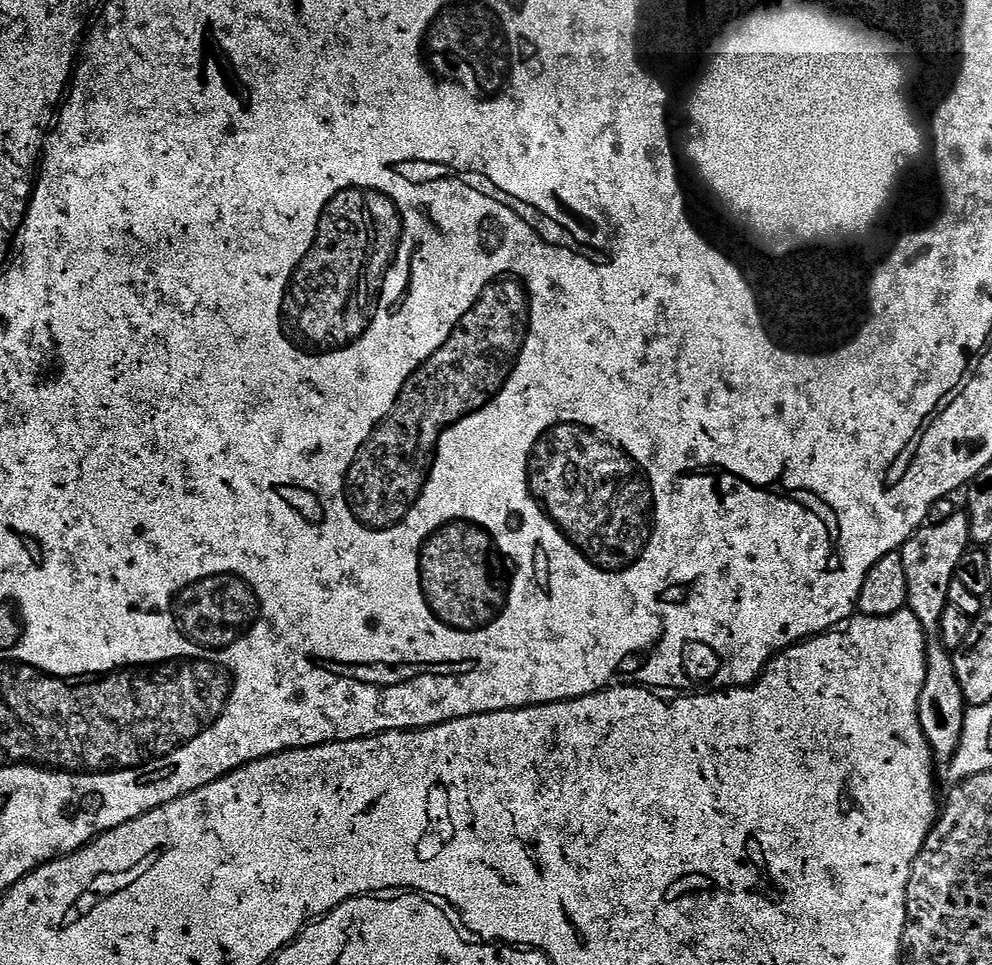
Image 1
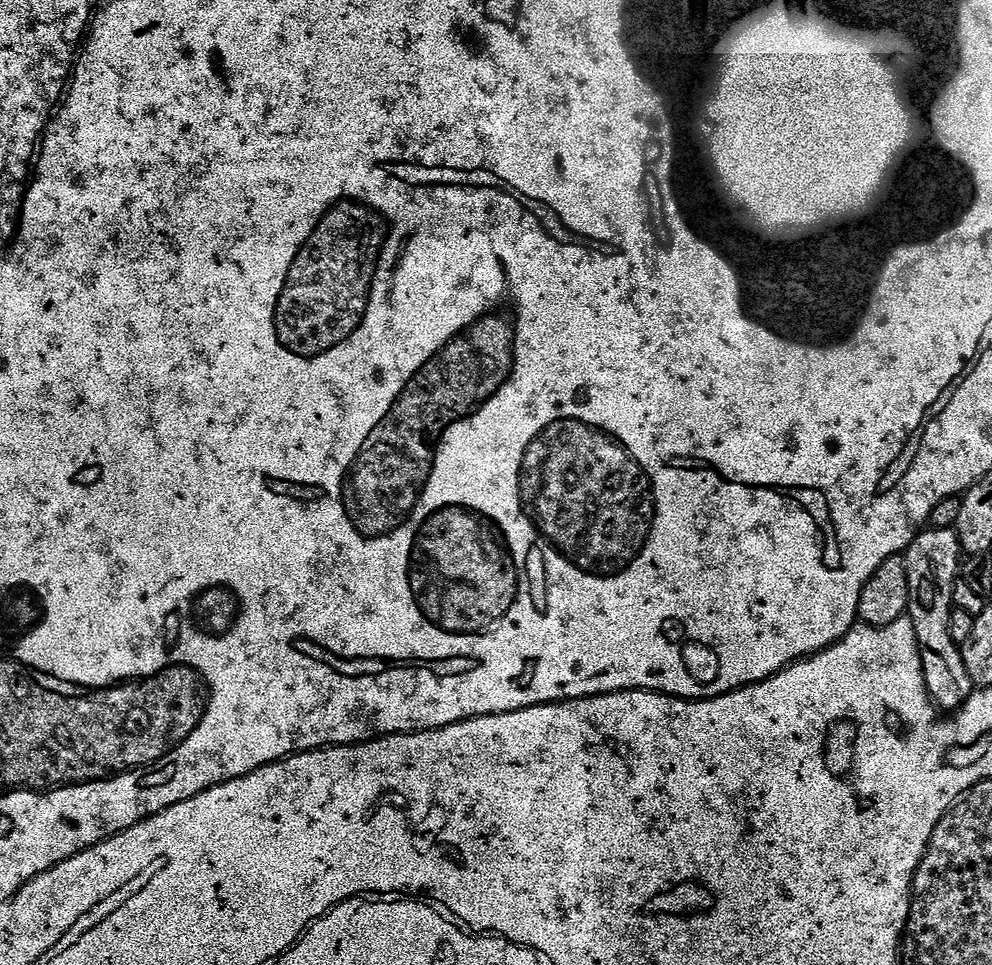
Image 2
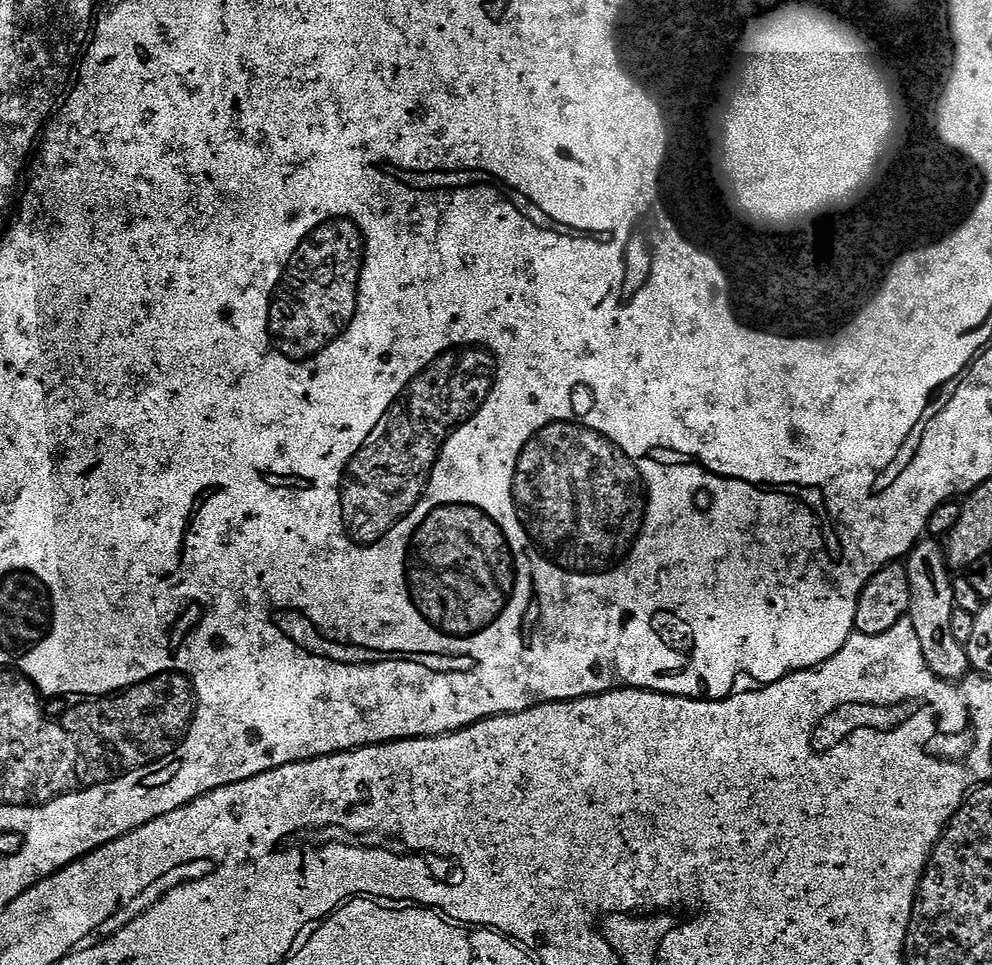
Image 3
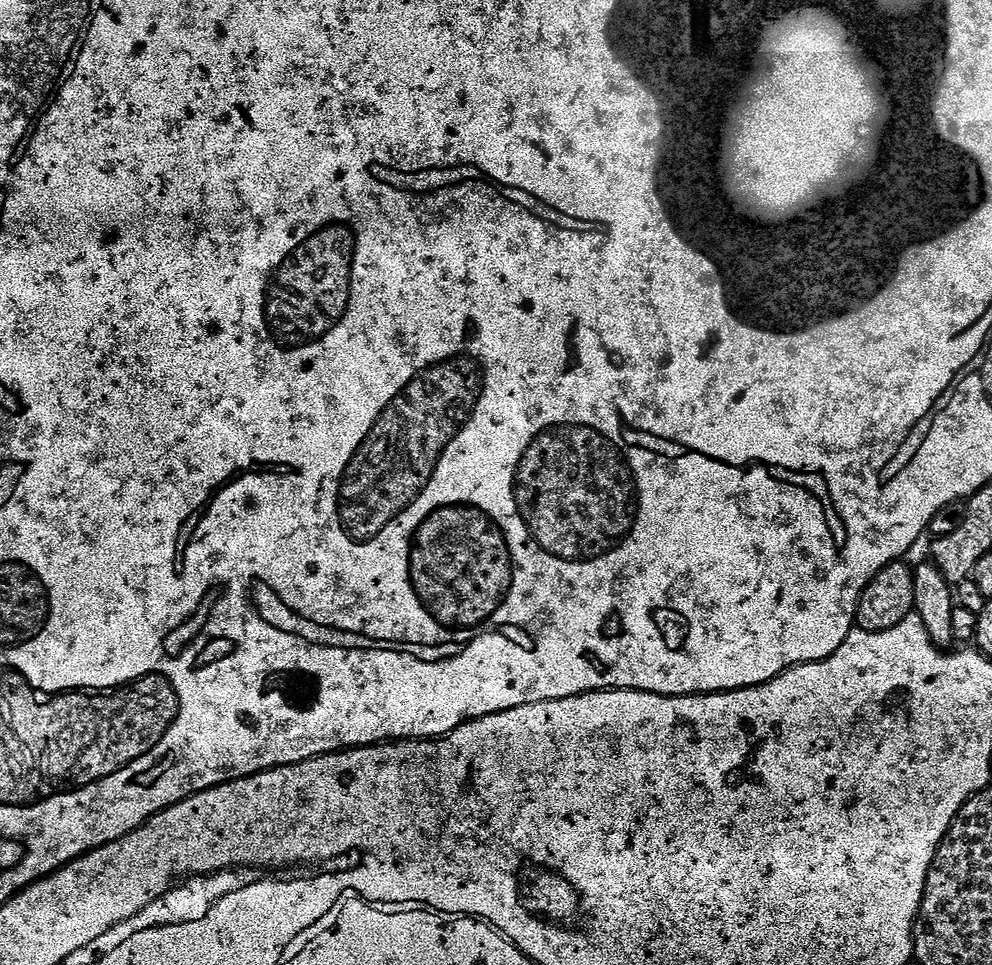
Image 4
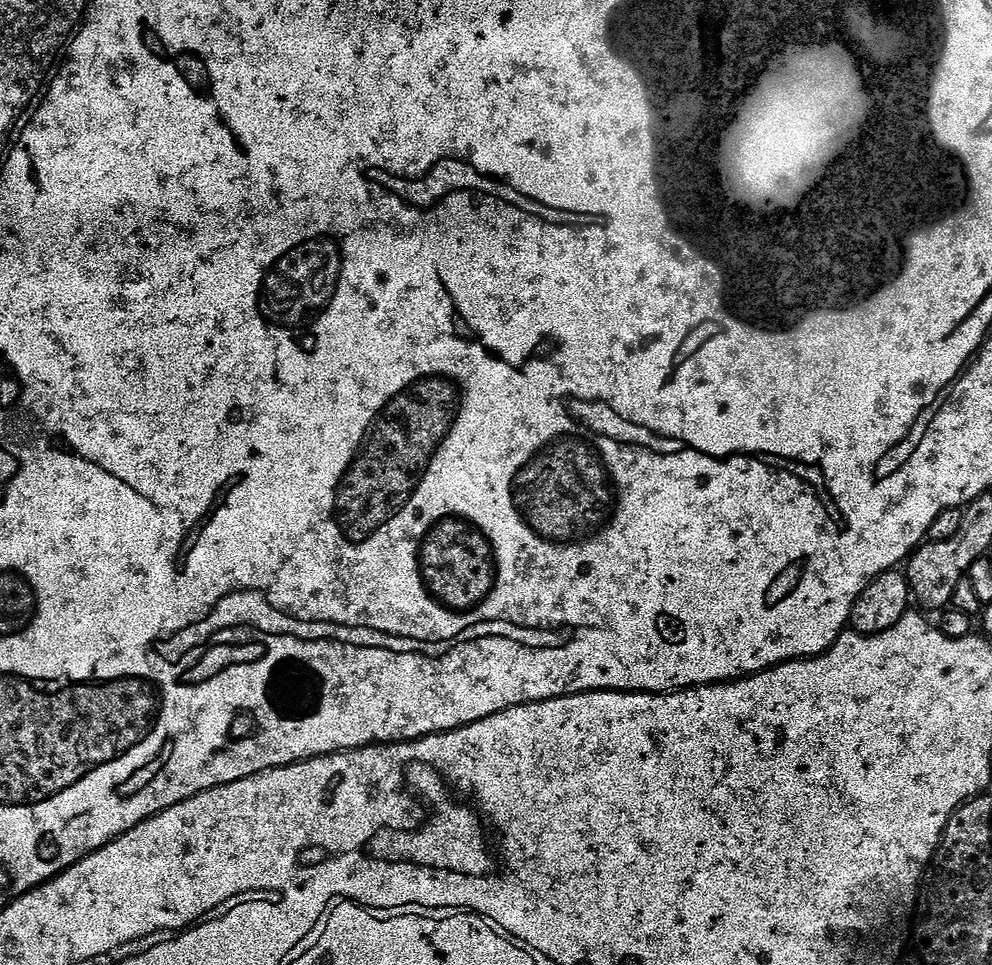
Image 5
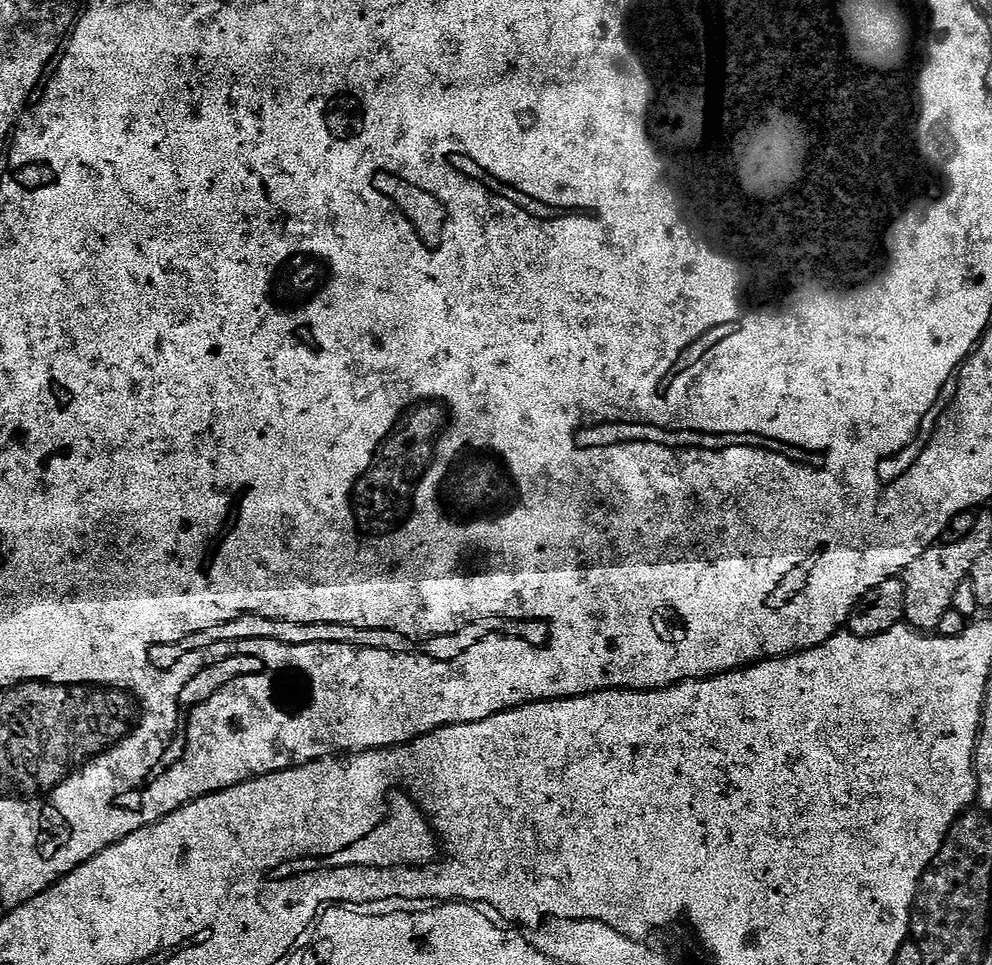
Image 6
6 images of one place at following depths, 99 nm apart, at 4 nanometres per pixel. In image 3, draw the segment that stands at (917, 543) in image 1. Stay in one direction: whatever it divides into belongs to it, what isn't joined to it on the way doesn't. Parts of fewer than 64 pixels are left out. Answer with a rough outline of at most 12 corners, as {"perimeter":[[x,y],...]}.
{"perimeter":[[943,543],[908,553],[910,610],[926,666],[943,680],[970,672],[953,635],[954,572]]}

